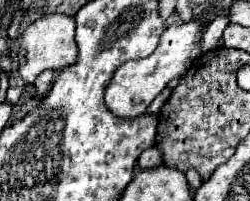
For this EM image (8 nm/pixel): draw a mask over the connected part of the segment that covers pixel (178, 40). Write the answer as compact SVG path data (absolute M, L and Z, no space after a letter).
M197 17L191 21L173 21L167 25L165 33L159 39L157 49L151 53L151 57L139 59L139 61L127 61L123 63L111 83L105 89L105 105L115 117L139 117L145 113L149 103L167 87L167 83L175 77L181 77L185 67L195 61L201 55L201 43L205 27L209 25L209 19Z

